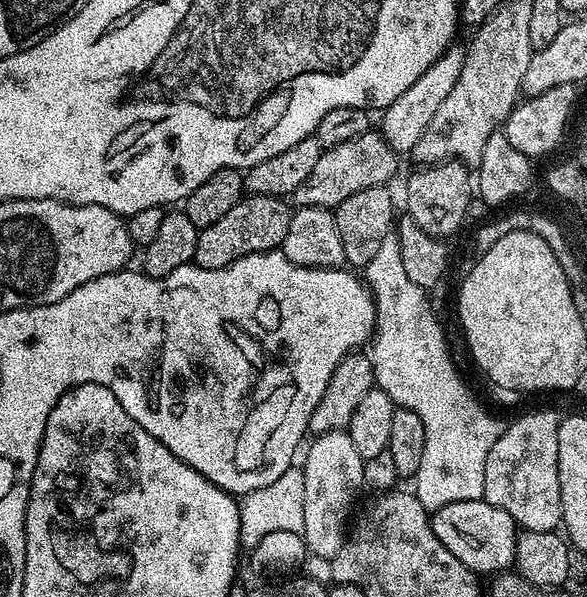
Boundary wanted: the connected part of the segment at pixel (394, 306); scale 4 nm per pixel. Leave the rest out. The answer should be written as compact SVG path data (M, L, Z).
M397 230L390 231L388 237L384 237L380 249L373 255L372 261L368 261L364 269L364 282L374 296L376 330L372 336L372 362L377 390L388 393L395 408L412 409L412 413L417 413L420 421L424 421L424 457L412 480L414 496L431 513L444 505L452 505L452 501L481 499L484 493L484 461L488 461L492 445L496 445L502 435L504 423L496 416L489 415L482 408L481 401L466 388L466 383L450 356L442 323L434 316L434 311L426 300L428 291L407 276Z

